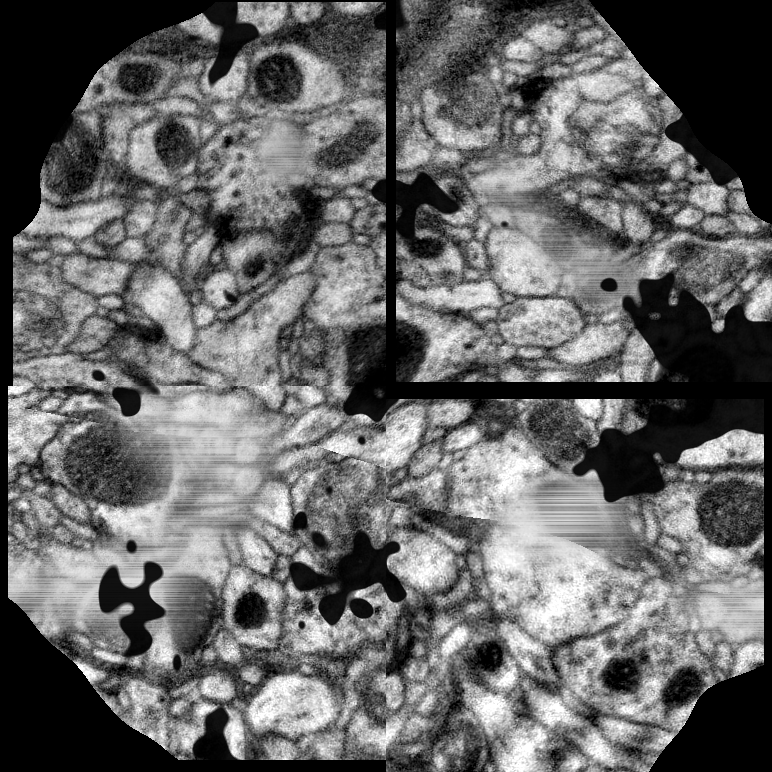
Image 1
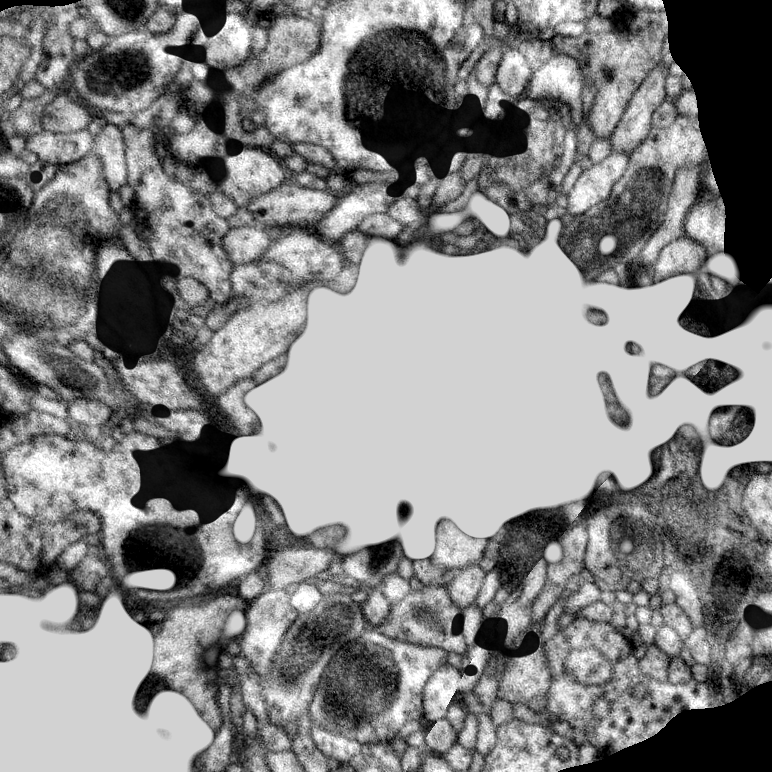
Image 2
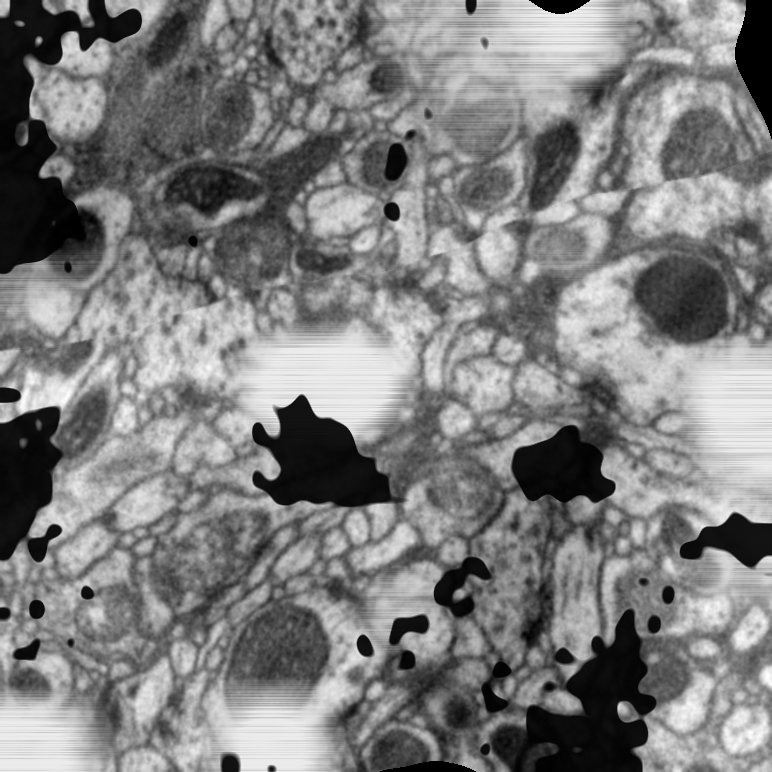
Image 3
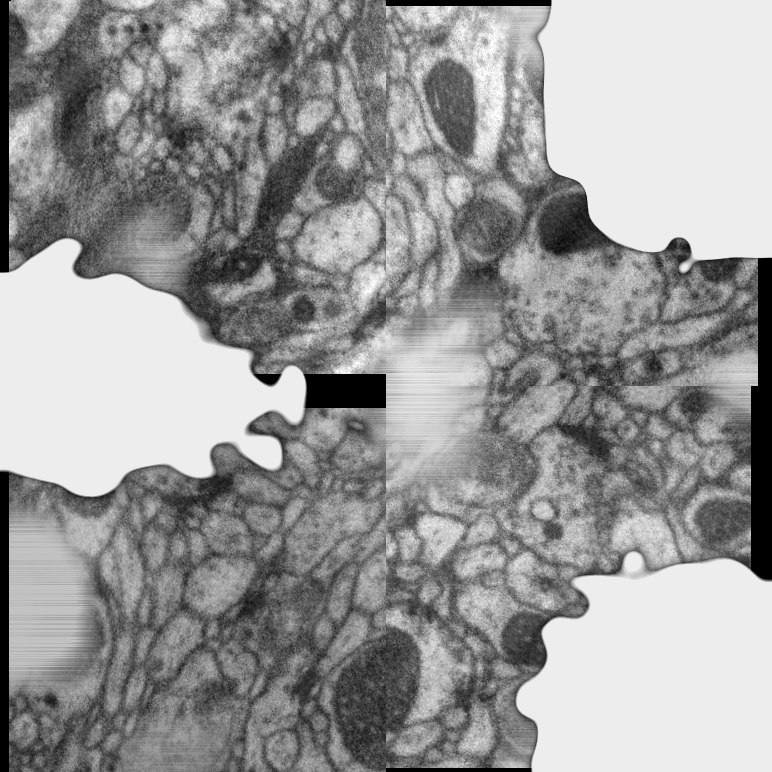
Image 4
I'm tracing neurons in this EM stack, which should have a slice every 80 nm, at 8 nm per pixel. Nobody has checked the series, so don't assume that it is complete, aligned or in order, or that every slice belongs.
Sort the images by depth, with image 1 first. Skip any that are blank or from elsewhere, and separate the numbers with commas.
1, 4, 3, 2

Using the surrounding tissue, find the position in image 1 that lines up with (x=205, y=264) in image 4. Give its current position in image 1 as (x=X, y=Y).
(x=437, y=157)

